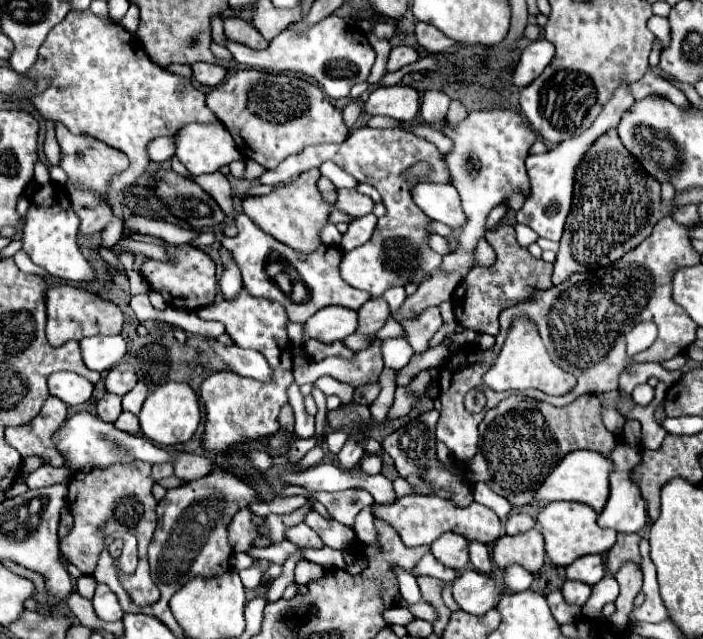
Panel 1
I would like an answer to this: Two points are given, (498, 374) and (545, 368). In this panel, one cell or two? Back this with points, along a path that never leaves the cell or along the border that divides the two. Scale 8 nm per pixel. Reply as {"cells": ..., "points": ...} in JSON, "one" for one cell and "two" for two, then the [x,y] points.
{"cells":"one","points":[[538,371]]}

